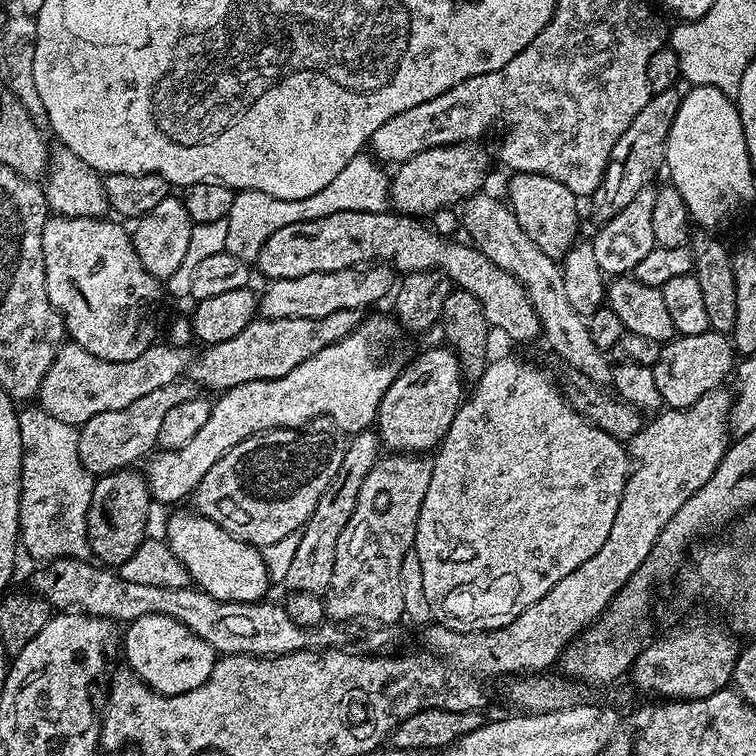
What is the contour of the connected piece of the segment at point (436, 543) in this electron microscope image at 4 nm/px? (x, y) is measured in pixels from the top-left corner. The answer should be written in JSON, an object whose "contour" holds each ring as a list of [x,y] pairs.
{"contour":[[[516,356],[494,360],[485,363],[484,373],[475,383],[476,390],[472,397],[470,394],[461,403],[454,414],[454,422],[450,422],[450,430],[446,430],[444,439],[438,445],[435,453],[437,456],[431,457],[430,487],[426,489],[426,498],[422,498],[422,510],[416,527],[414,555],[418,562],[422,562],[422,590],[426,590],[433,621],[441,628],[455,632],[489,632],[514,622],[514,618],[518,618],[522,610],[534,606],[534,602],[538,602],[542,594],[550,594],[554,585],[578,570],[578,566],[582,566],[586,558],[594,558],[594,554],[598,554],[602,547],[602,542],[610,538],[610,526],[614,526],[614,514],[618,514],[618,502],[622,502],[622,492],[626,490],[630,471],[627,447],[606,434],[606,430],[598,430],[598,426],[575,412],[553,377],[551,380],[538,365],[531,364],[528,360],[519,360]]]}

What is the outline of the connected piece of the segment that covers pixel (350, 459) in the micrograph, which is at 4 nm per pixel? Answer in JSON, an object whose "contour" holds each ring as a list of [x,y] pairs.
{"contour":[[[375,431],[355,433],[347,441],[338,474],[332,479],[330,486],[326,486],[318,506],[314,506],[314,514],[299,533],[298,550],[294,550],[290,570],[286,570],[286,578],[282,581],[289,593],[305,592],[315,596],[327,593],[330,578],[334,575],[334,550],[338,550],[338,534],[346,530],[346,522],[350,522],[350,514],[354,514],[354,506],[358,502],[358,490],[362,490],[366,474],[370,474],[381,455],[382,445]]]}

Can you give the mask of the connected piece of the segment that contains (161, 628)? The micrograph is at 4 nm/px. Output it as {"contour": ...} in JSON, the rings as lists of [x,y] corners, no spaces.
{"contour":[[[146,614],[142,618],[131,621],[125,628],[128,628],[124,632],[124,656],[128,659],[127,667],[139,680],[144,681],[158,694],[163,696],[186,694],[190,690],[202,686],[206,682],[206,678],[210,678],[210,670],[214,670],[218,653],[209,644],[202,642],[202,638],[198,638],[198,634],[194,634],[186,626],[182,626],[182,622],[162,614]]]}

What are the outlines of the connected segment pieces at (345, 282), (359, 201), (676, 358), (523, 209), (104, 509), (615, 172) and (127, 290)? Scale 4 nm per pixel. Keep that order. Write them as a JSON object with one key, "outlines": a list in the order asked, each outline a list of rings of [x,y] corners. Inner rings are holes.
{"outlines":[[[[361,266],[358,268],[347,268],[346,270],[338,270],[337,272],[323,272],[322,274],[306,274],[302,278],[286,278],[285,280],[274,280],[271,281],[267,286],[268,289],[265,290],[264,296],[259,297],[258,300],[258,312],[263,319],[273,320],[274,318],[326,318],[326,314],[334,314],[338,310],[365,310],[371,304],[376,304],[384,295],[391,293],[394,288],[394,280],[392,284],[392,276],[394,277],[394,272],[391,267],[388,266]]],[[[360,153],[343,168],[335,178],[335,185],[320,190],[306,199],[286,200],[274,198],[273,195],[263,194],[262,191],[246,191],[241,189],[243,196],[264,195],[264,237],[280,230],[283,226],[292,225],[294,222],[312,221],[314,218],[325,217],[326,214],[358,210],[359,212],[378,213],[385,211],[390,204],[388,174],[371,155]]],[[[711,330],[702,334],[690,334],[689,336],[677,335],[661,347],[658,354],[658,362],[652,365],[652,373],[654,374],[654,383],[657,384],[658,390],[662,394],[664,404],[668,408],[689,408],[694,406],[694,402],[698,402],[698,398],[702,398],[702,394],[706,394],[710,390],[721,387],[725,383],[724,379],[729,379],[730,373],[734,368],[734,345],[725,333],[713,332]]],[[[517,172],[508,184],[506,204],[511,208],[514,218],[522,226],[527,237],[531,239],[550,258],[563,261],[564,255],[577,243],[576,231],[580,228],[580,208],[578,198],[562,182],[554,182],[554,178],[534,174],[533,172]]],[[[119,468],[99,477],[93,483],[90,510],[88,511],[88,551],[101,565],[119,566],[138,550],[146,538],[148,511],[154,504],[154,496],[148,493],[144,476],[132,468]]],[[[679,87],[653,94],[646,103],[641,104],[634,122],[626,126],[622,138],[614,142],[614,150],[604,171],[604,183],[601,187],[595,188],[590,197],[593,225],[605,224],[610,218],[627,213],[627,208],[639,198],[640,191],[659,172],[661,175],[665,167],[664,155],[670,126],[674,126],[674,114],[678,114],[681,99],[682,92]]],[[[53,215],[44,223],[42,230],[42,250],[44,251],[44,269],[46,270],[46,290],[48,297],[53,306],[56,307],[60,317],[64,319],[64,326],[67,335],[70,337],[71,343],[82,346],[82,350],[90,350],[90,354],[94,354],[94,358],[102,358],[106,362],[130,362],[134,358],[138,358],[138,354],[142,354],[148,348],[151,348],[156,336],[156,303],[160,300],[160,292],[162,296],[162,284],[157,276],[150,274],[146,270],[146,266],[142,266],[142,262],[138,259],[138,254],[132,245],[132,238],[129,229],[123,228],[115,219],[101,218],[98,216],[57,216]]]]}

